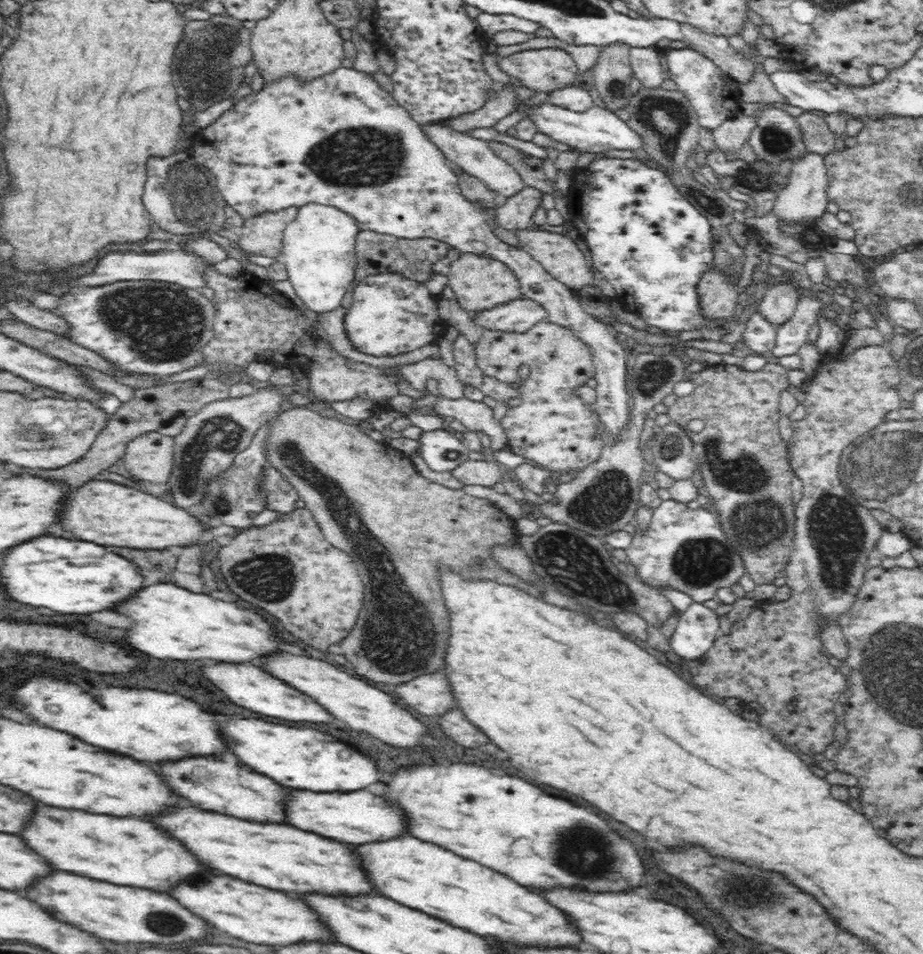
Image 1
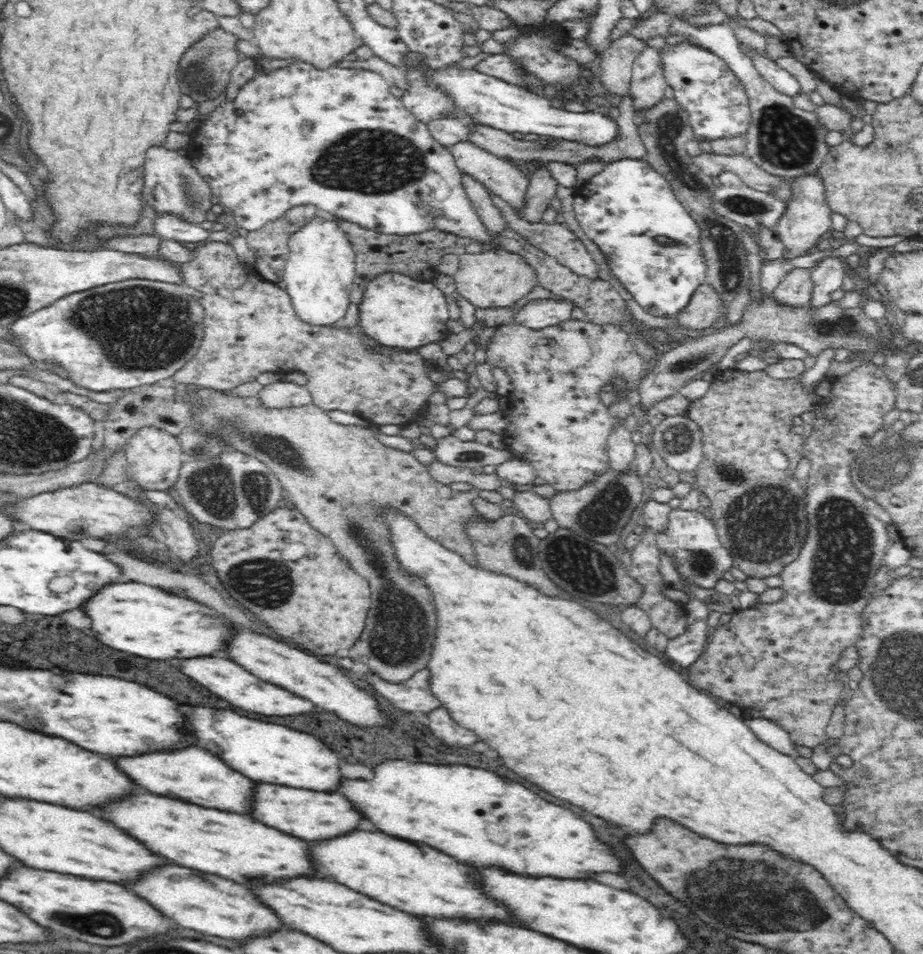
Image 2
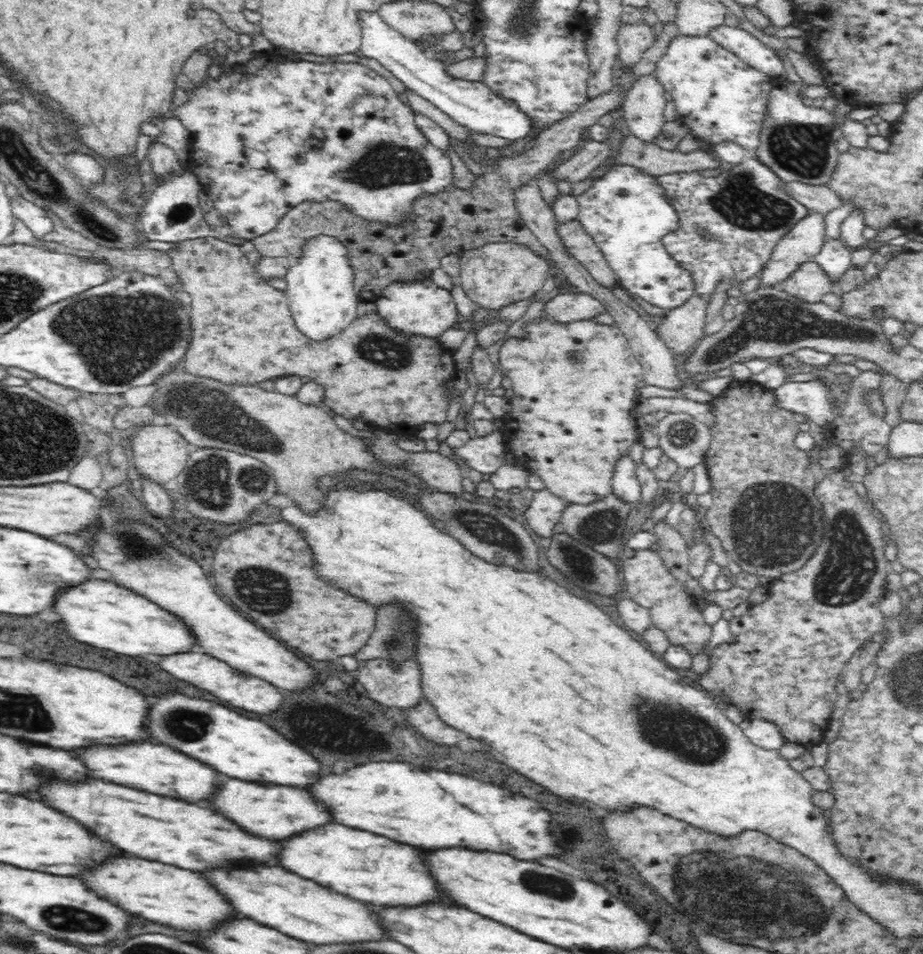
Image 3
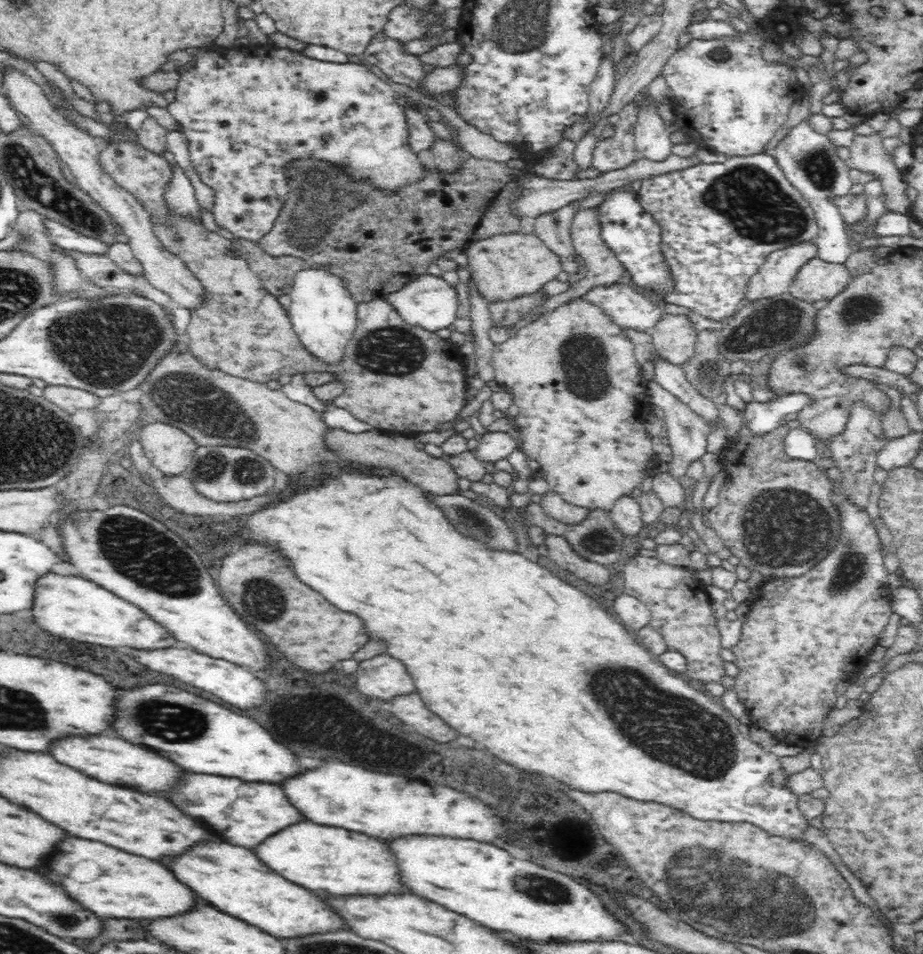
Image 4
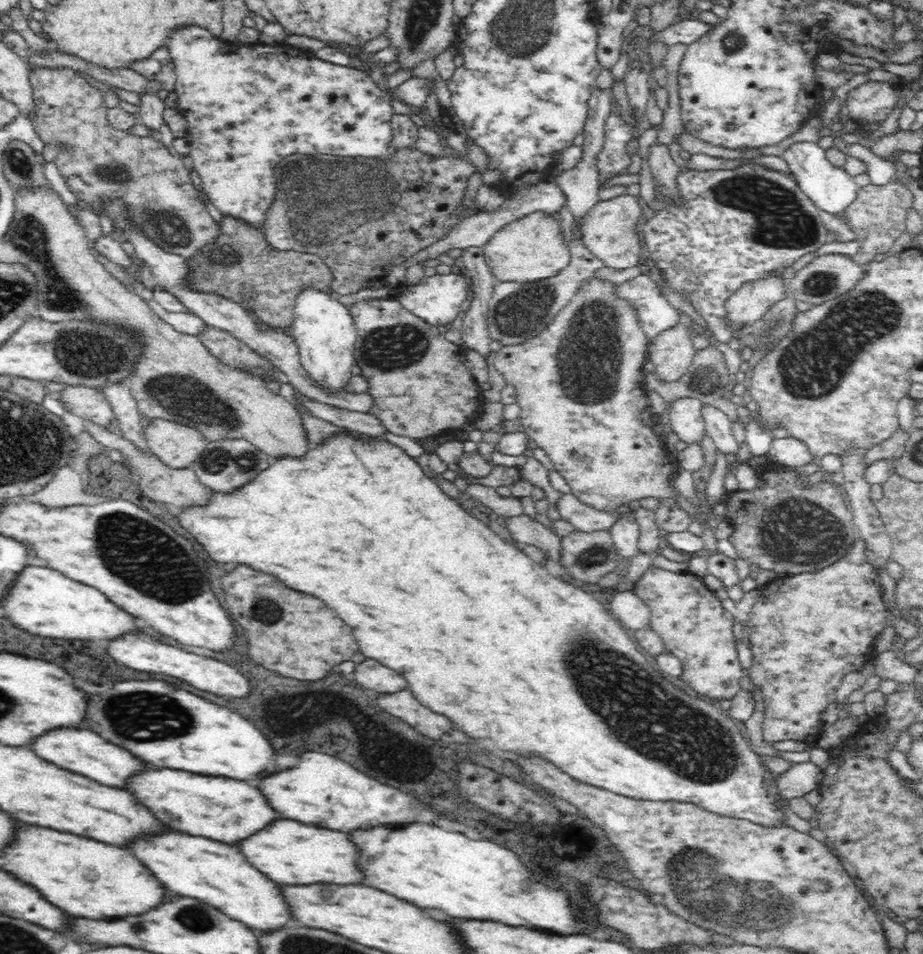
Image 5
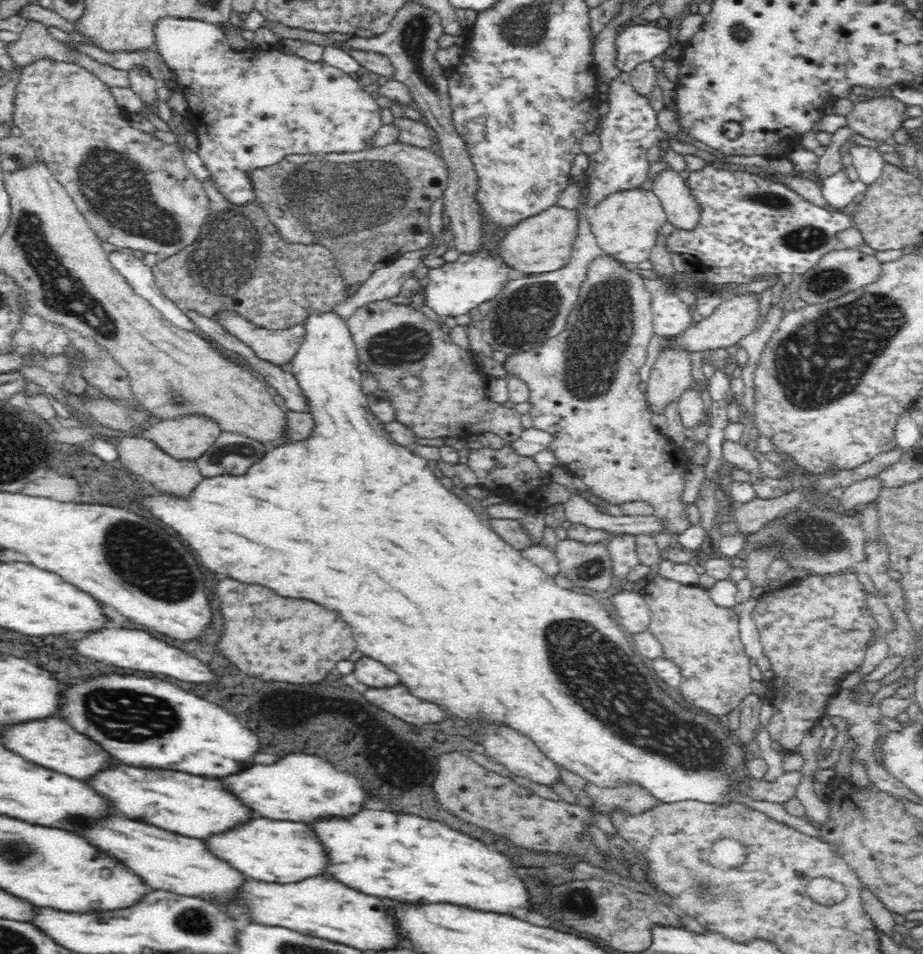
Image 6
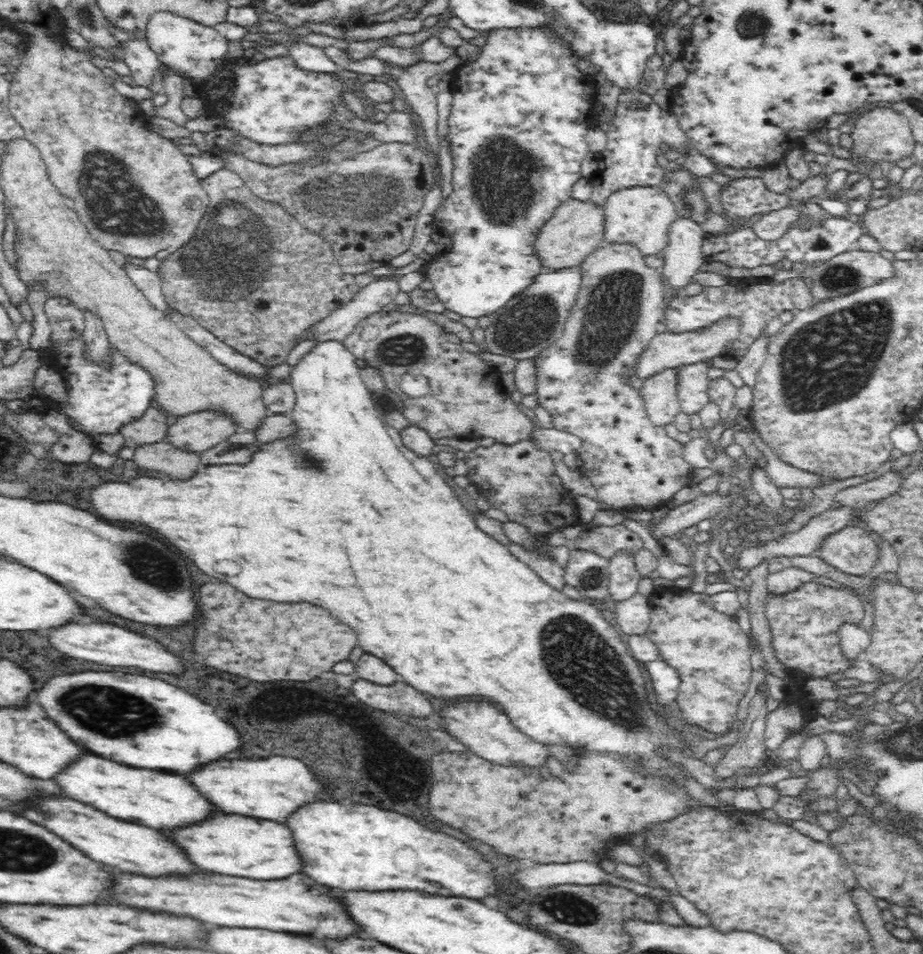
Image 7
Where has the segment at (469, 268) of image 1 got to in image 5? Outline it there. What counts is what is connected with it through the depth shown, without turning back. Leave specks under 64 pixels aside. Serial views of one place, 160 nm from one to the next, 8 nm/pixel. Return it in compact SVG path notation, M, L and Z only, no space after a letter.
M536 211L503 226L482 246L496 281L535 281L551 278L570 264L570 251L557 213Z

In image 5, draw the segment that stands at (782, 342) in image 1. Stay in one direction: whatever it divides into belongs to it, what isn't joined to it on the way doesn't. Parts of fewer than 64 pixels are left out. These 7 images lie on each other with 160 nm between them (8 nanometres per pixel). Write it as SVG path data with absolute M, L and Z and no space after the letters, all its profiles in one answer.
M815 142L792 143L782 155L790 170L790 175L798 182L798 187L810 197L814 204L828 213L842 215L845 208L856 198L858 183L843 167L830 164L822 150Z

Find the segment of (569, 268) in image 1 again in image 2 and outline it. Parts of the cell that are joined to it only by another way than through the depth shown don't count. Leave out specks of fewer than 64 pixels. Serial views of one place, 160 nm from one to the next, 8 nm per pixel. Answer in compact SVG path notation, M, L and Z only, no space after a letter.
M490 190L488 191L491 201L499 208L503 220L508 222L508 225L510 225L514 231L524 235L530 243L536 245L536 247L540 247L542 251L556 258L560 264L564 264L564 266L570 268L576 274L585 276L590 280L598 279L598 266L596 266L592 254L588 252L586 246L582 243L582 240L577 238L572 230L569 230L563 223L547 224L542 221L538 223L526 221L526 219L520 218L515 209L513 209L504 199L500 198L496 193Z

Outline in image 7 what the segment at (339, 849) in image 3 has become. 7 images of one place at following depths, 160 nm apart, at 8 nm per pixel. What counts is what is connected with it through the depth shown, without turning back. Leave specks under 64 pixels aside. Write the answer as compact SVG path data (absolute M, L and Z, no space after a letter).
M214 814L212 818L206 818L202 822L192 822L180 828L162 828L160 834L164 834L166 840L176 844L186 854L186 858L202 872L242 876L252 880L280 880L298 872L298 856L294 856L294 844L290 844L290 834L286 832L286 826L276 824L272 820L254 820L236 814Z

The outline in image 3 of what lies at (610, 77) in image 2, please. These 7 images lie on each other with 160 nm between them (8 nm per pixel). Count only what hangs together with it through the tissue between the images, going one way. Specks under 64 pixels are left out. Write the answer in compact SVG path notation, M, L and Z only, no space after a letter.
M642 21L632 25L622 23L620 29L617 30L617 46L619 47L619 59L624 70L632 70L642 54L655 41L658 35L658 27L648 26Z

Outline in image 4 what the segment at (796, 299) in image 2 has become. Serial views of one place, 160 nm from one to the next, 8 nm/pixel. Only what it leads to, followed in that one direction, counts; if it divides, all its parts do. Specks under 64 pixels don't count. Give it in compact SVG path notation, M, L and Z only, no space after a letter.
M816 256L800 268L788 293L808 303L832 300L848 286L851 278L844 263L832 263Z

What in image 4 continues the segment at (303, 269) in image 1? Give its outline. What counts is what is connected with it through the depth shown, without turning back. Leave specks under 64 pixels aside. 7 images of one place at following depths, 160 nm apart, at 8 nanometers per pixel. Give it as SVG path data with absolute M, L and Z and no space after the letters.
M320 268L298 271L290 300L291 305L286 313L307 354L314 356L314 359L320 360L325 366L340 364L345 356L346 346L357 328L357 302L342 288L341 279Z

